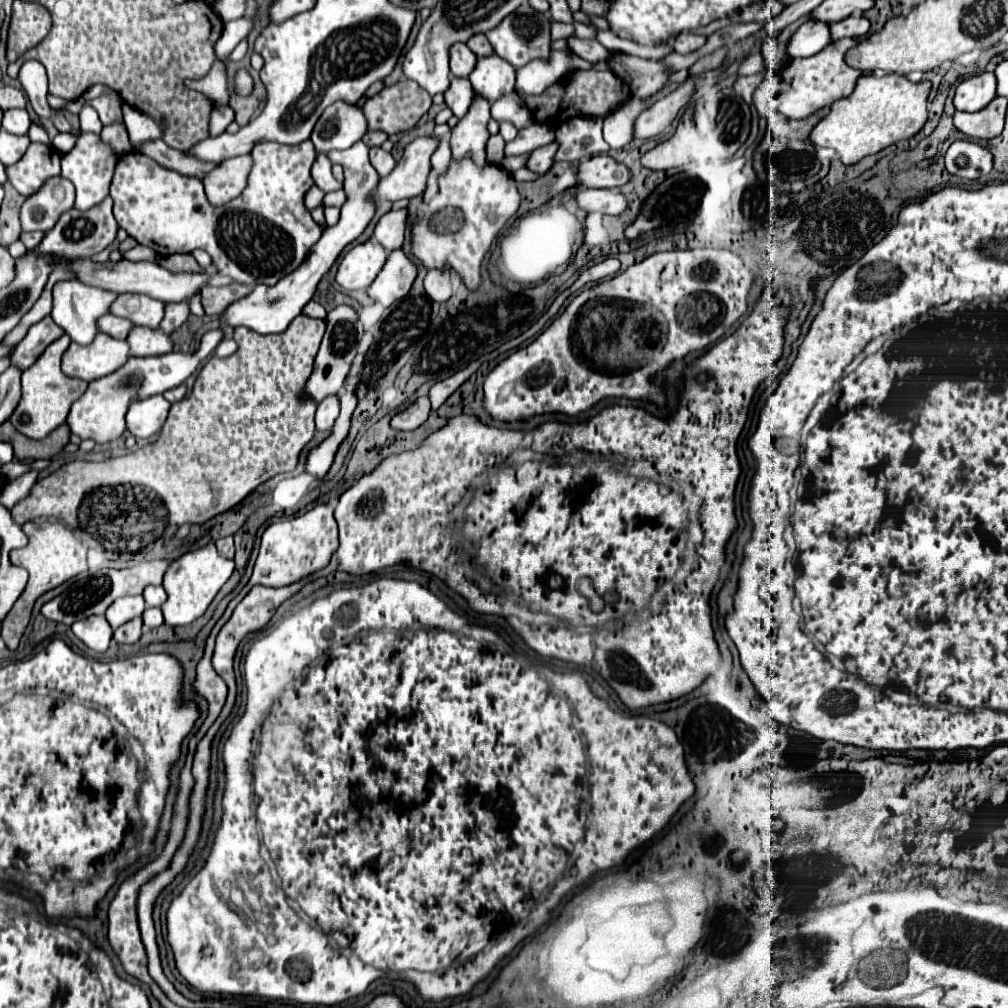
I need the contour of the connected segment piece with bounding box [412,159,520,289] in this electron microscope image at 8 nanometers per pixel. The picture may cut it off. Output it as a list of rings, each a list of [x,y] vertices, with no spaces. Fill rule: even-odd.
[[[472,159],[450,163],[450,169],[440,177],[440,195],[434,197],[424,217],[414,225],[412,231],[412,253],[426,265],[442,269],[446,263],[456,269],[468,289],[480,285],[480,265],[484,253],[504,227],[504,223],[518,211],[520,193],[510,173],[496,165],[476,167]]]

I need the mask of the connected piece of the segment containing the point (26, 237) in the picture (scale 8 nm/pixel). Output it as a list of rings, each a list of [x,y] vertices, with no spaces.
[[[30,231],[30,233],[22,233],[22,237],[20,237],[20,239],[24,241],[26,249],[28,249],[28,251],[32,251],[32,249],[36,249],[36,247],[40,245],[42,237],[44,237],[44,233],[42,233],[42,231]]]

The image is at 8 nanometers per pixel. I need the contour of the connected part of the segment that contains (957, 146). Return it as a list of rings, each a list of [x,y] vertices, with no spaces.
[[[954,141],[946,151],[946,169],[964,179],[978,179],[992,171],[992,153],[972,141]]]

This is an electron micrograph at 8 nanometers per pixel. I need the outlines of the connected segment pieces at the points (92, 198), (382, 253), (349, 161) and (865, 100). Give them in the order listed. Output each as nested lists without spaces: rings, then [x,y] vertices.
[[[82,133],[78,137],[76,147],[62,157],[62,177],[70,179],[76,187],[76,203],[74,203],[76,209],[86,211],[86,209],[98,205],[108,195],[116,161],[118,161],[116,151],[112,147],[108,147],[106,143],[102,143],[98,135]]]
[[[368,239],[356,247],[352,247],[344,259],[338,265],[336,281],[344,289],[368,289],[370,283],[376,279],[378,271],[386,263],[386,249],[376,243],[374,239]]]
[[[358,141],[348,149],[342,151],[330,151],[328,159],[332,163],[338,163],[344,167],[344,193],[346,193],[346,203],[340,209],[340,221],[334,227],[326,227],[320,241],[310,249],[308,257],[304,259],[304,263],[292,271],[290,275],[282,277],[276,285],[256,285],[252,289],[252,293],[248,293],[246,297],[238,299],[236,303],[230,303],[230,307],[226,307],[226,311],[220,315],[220,323],[222,325],[230,325],[230,327],[248,327],[256,333],[262,335],[270,335],[270,333],[282,333],[286,331],[286,327],[292,323],[294,317],[298,317],[304,309],[304,305],[312,299],[320,279],[330,271],[330,267],[334,265],[334,261],[338,259],[338,255],[342,253],[342,249],[352,243],[354,239],[358,239],[362,235],[362,231],[366,229],[366,225],[370,223],[370,219],[374,217],[376,211],[376,203],[370,203],[370,195],[374,191],[374,187],[380,181],[378,171],[374,171],[374,167],[370,165],[368,159],[368,147]]]
[[[880,69],[862,74],[856,83],[856,89],[850,97],[846,99],[838,99],[830,105],[830,113],[812,129],[810,133],[810,141],[816,147],[832,147],[836,149],[836,153],[840,155],[840,161],[844,165],[854,165],[858,163],[862,157],[872,155],[882,151],[884,147],[902,141],[902,139],[910,139],[914,137],[926,123],[926,103],[928,103],[928,93],[931,90],[931,82],[921,80],[920,83],[912,83],[907,77],[898,73],[886,73]]]

